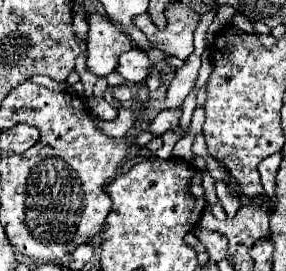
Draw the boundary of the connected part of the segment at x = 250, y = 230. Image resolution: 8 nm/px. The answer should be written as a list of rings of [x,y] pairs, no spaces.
[[[269,202],[245,204],[233,218],[217,220],[213,214],[203,214],[199,224],[207,230],[221,232],[229,240],[229,254],[235,252],[237,244],[253,246],[257,240],[269,236]]]

